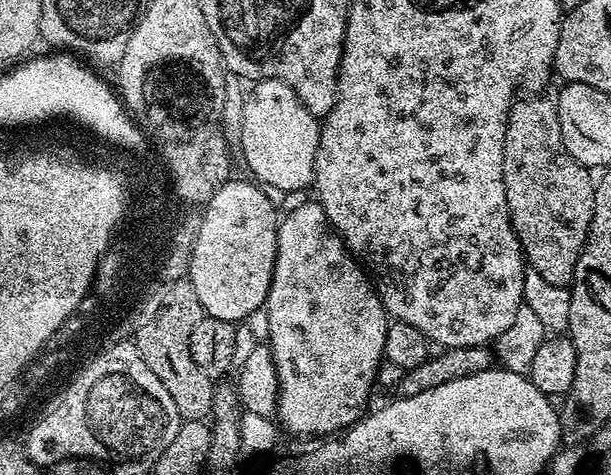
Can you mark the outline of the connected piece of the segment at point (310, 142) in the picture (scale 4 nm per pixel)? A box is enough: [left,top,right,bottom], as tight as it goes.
[240,79,321,194]

